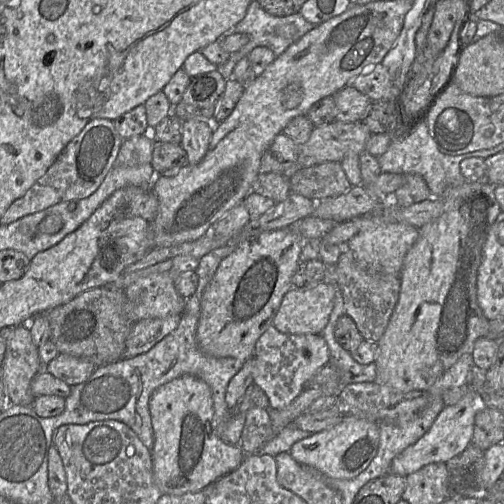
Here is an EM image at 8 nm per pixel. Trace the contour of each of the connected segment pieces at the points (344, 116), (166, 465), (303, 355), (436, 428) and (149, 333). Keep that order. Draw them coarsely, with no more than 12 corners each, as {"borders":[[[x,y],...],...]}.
{"borders":[[[352,84],[334,95],[336,120],[361,122],[372,101]],[[186,374],[150,396],[162,495],[202,491],[240,465],[216,435],[211,389]],[[271,325],[257,340],[254,383],[283,409],[329,362],[321,334]],[[471,388],[392,460],[405,478],[446,463],[472,443],[485,406]],[[181,315],[135,322],[124,358],[148,352],[174,331]]]}

